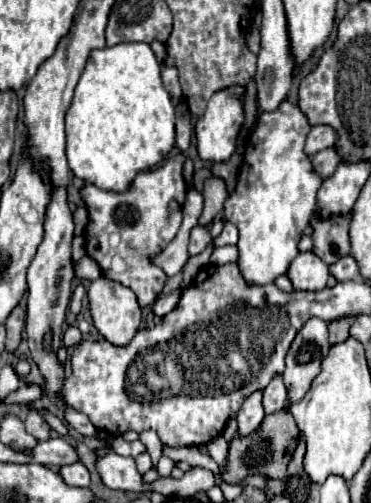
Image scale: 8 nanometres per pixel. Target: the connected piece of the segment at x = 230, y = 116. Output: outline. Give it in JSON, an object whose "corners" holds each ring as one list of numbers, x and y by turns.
{"corners":[[232,85,226,87,222,91,216,91,210,101,208,107,204,111,204,115,198,119,196,123,196,139,198,139,198,153,204,161,212,161,212,163,220,163,220,161,228,161,230,155,236,149,236,137,240,133,240,127,244,123,244,103,242,103,242,93,244,87,240,85]]}

